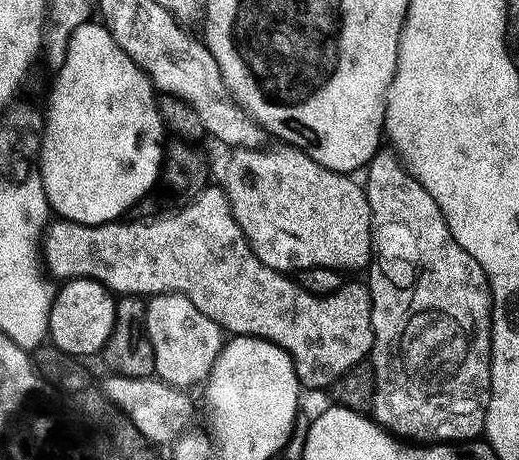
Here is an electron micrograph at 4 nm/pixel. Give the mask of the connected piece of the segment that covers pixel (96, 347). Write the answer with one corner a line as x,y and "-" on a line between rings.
71,278
63,281
55,289
50,305
49,345
79,360
86,360
89,354
101,355
105,351
108,336
112,336
115,301
115,295
109,288
91,278

